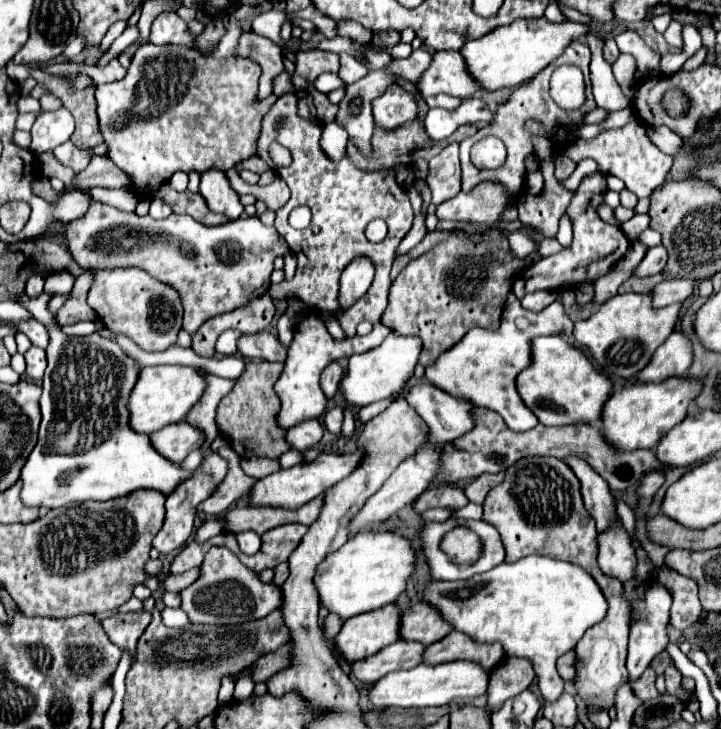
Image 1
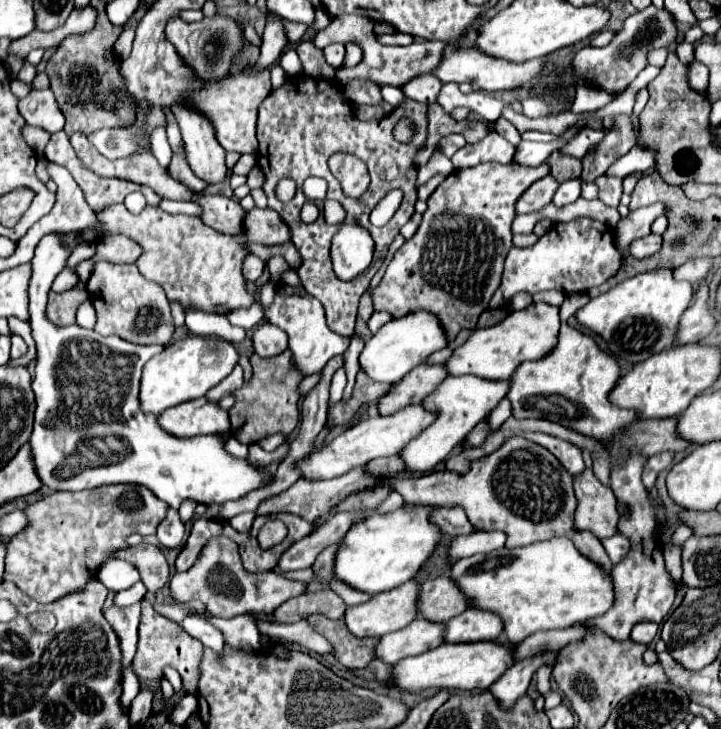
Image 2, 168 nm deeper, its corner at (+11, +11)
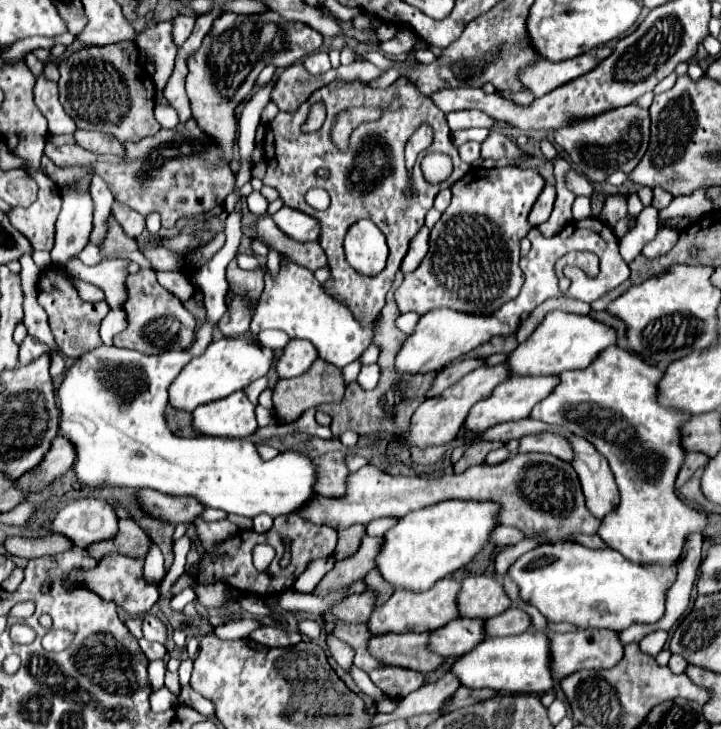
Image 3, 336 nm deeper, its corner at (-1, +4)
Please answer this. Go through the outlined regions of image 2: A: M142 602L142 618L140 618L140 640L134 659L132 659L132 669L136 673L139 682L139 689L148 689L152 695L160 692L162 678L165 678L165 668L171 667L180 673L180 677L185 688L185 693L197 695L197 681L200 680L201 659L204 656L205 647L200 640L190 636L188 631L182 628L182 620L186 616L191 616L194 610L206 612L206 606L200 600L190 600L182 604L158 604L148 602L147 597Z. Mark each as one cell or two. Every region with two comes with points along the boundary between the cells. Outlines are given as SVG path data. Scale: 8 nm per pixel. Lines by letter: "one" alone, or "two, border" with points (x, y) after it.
A: two, border (153, 606), (152, 608), (158, 614), (180, 624)

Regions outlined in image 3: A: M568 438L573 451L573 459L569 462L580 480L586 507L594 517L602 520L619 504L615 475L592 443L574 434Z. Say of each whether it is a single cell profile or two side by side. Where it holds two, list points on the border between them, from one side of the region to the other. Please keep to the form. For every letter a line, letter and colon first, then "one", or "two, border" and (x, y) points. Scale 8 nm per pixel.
A: one

